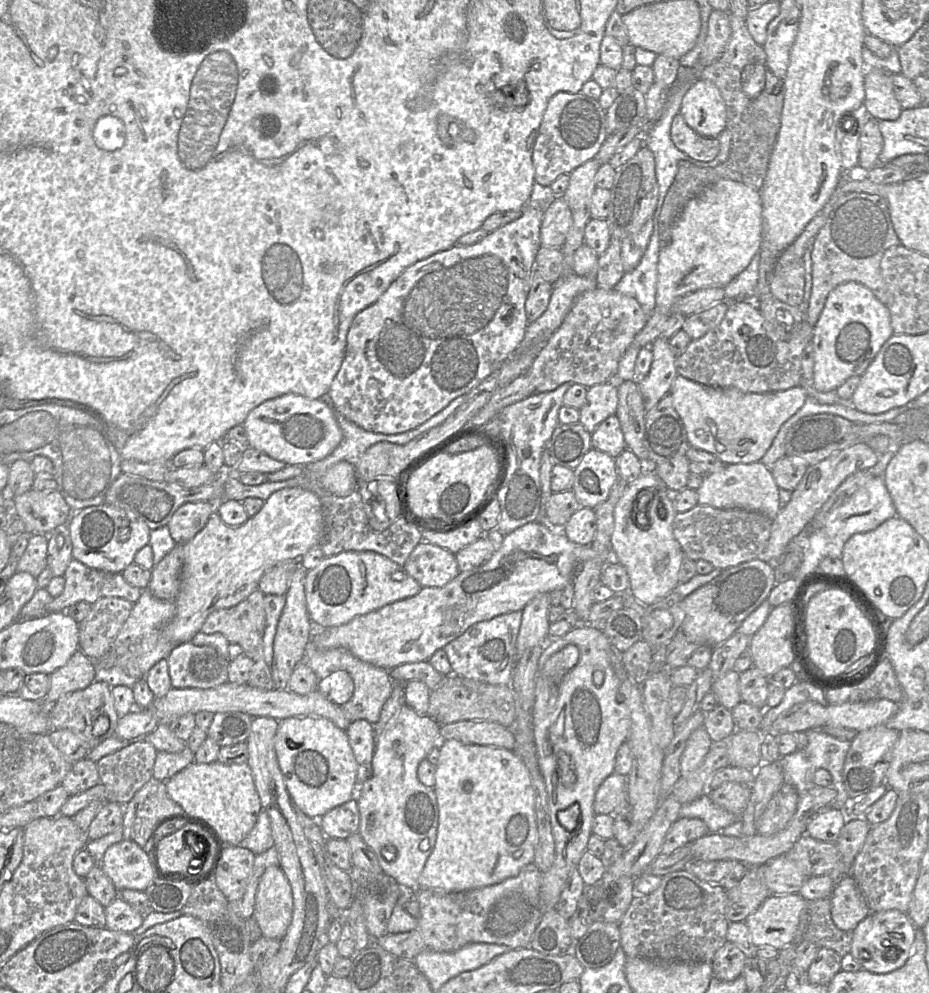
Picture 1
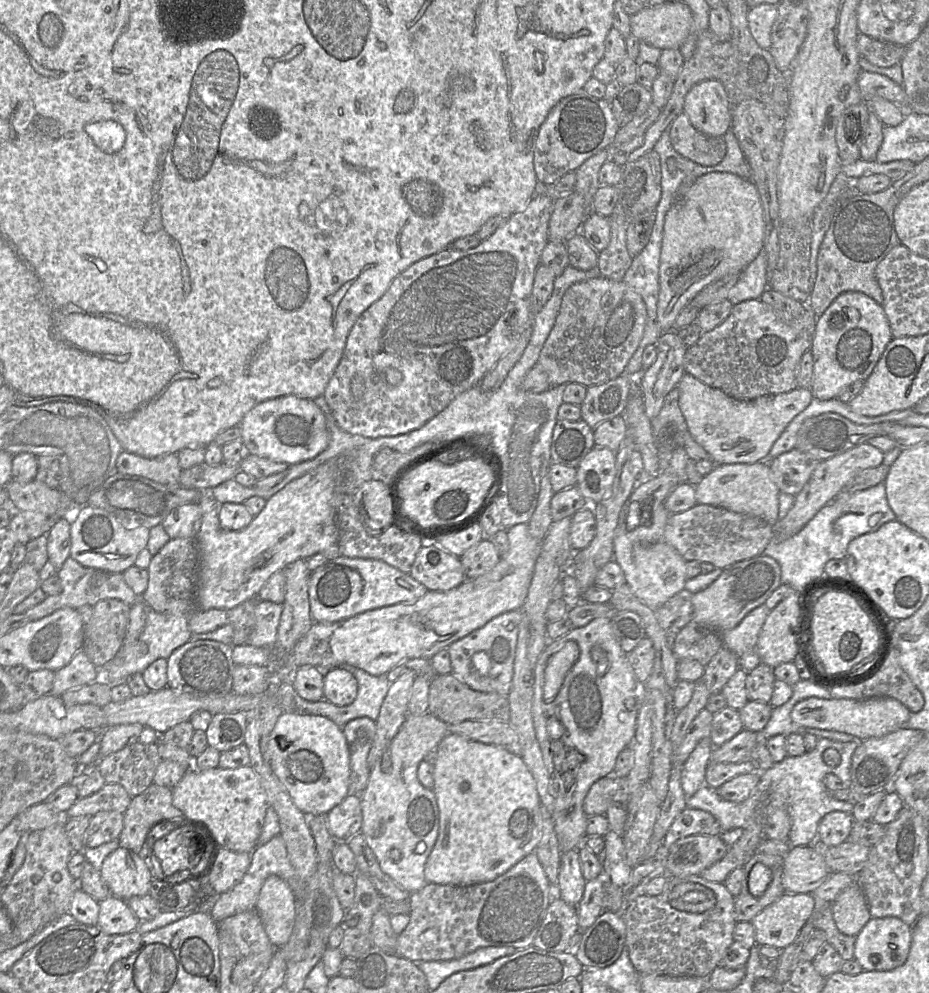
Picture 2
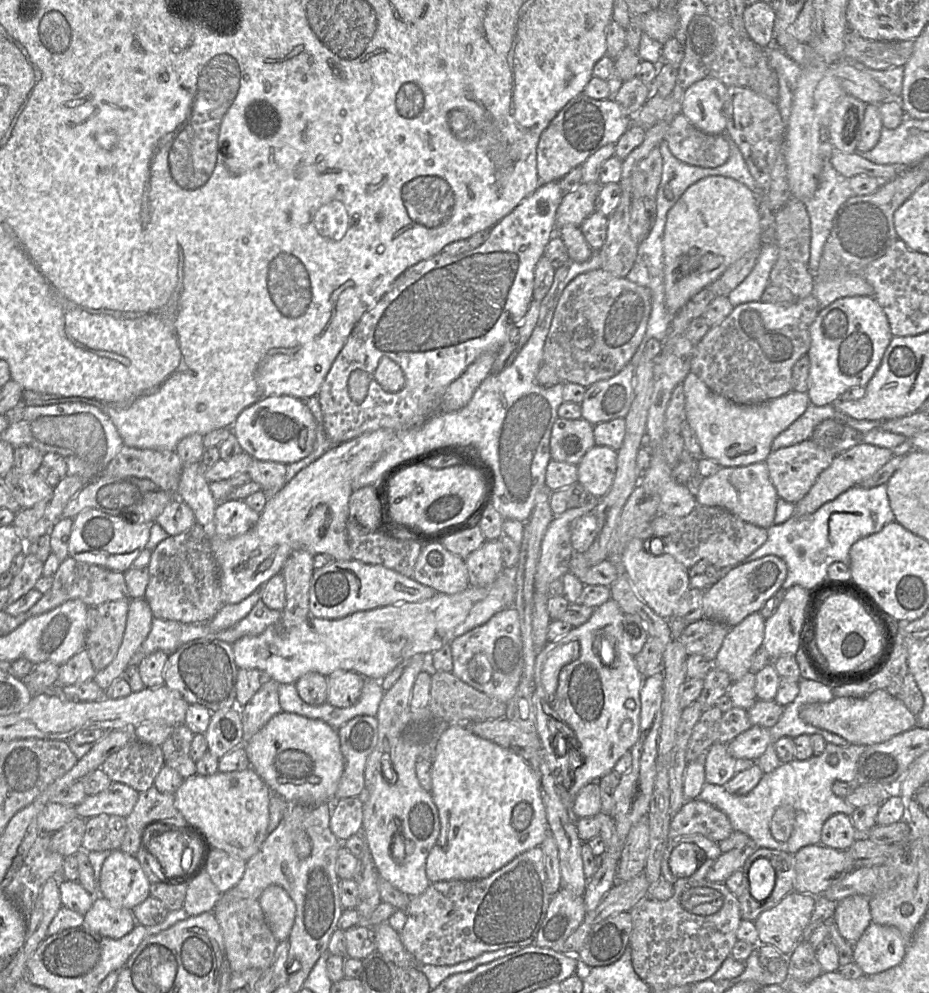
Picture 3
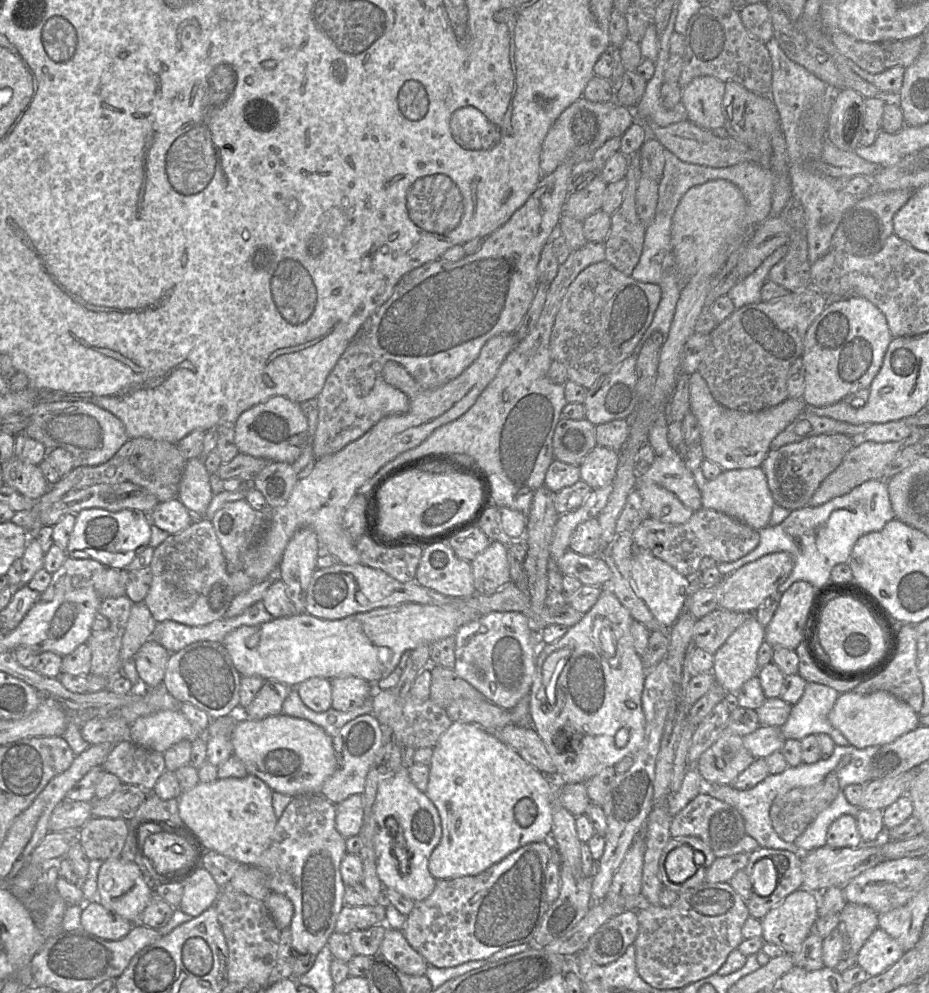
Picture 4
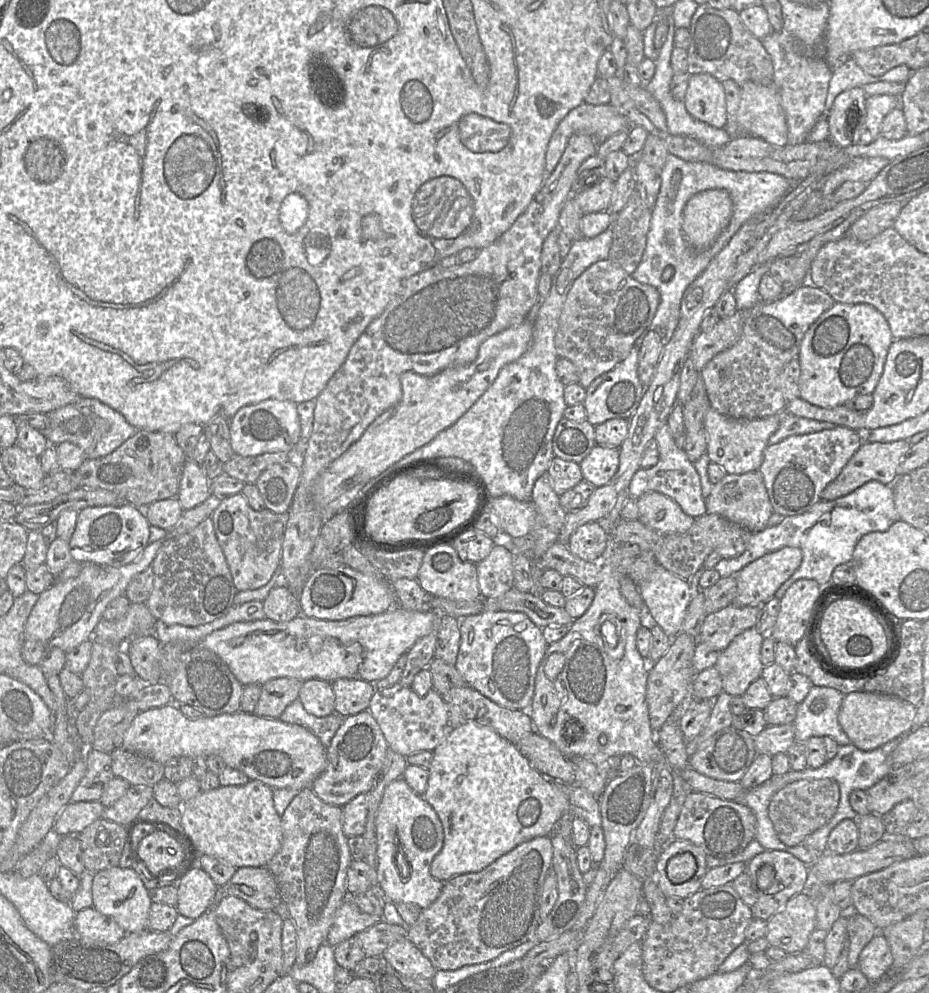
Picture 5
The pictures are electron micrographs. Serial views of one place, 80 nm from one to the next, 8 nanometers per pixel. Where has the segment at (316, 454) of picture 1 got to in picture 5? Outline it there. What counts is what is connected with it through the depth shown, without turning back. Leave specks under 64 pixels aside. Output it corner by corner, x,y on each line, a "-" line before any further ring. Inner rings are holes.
266,399
240,408
230,419
230,444
240,456
258,456
267,452
290,452
300,437
297,404
291,401

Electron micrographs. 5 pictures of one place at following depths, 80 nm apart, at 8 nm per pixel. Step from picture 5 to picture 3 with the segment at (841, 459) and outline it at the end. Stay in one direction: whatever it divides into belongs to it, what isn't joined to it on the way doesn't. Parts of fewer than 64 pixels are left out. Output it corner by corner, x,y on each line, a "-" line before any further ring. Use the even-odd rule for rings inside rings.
808,439
793,446
772,451
765,464
778,497
786,502
797,504
808,494
818,476
830,466
834,457
812,439

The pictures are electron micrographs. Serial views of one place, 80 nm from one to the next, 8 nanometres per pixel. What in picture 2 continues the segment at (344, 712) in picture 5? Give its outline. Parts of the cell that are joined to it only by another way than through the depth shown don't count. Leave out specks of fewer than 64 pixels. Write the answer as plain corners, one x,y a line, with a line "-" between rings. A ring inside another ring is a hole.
336,667
324,670
324,700
336,706
348,706
358,693
358,682
349,668

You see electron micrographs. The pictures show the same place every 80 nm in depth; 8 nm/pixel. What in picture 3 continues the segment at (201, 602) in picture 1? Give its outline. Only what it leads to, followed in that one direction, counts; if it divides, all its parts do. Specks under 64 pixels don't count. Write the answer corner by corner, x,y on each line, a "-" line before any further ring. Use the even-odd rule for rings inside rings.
379,429
334,445
324,455
301,470
276,495
268,496
268,501
260,513
257,523
246,533
231,539
222,539
216,533
215,510
217,503
211,493
209,483
205,479
203,464
196,462
185,465
178,485
178,497
193,510
197,523
203,527
210,539
224,604
241,602
273,576
280,574
286,560
294,551
306,550
313,556
327,554
337,561
352,560
346,535
349,499
353,493
352,483
381,458
385,451
392,446
392,439
395,439
397,434
398,431

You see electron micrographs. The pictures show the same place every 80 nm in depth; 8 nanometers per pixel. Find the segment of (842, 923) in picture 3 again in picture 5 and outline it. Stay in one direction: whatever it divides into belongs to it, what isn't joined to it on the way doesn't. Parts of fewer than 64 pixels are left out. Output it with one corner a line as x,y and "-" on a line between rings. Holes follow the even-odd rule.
853,911
848,912
847,933
850,941
848,964
850,969
858,967
860,953
879,930
865,916

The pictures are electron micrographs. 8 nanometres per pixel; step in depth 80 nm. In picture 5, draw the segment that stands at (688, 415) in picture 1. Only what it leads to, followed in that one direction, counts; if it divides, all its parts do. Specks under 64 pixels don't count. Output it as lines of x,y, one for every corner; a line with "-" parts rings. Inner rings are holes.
711,406
705,413
703,429
707,436
707,454
726,474
745,474
758,471
764,458
769,438
779,428
781,413
760,419
734,419
720,414

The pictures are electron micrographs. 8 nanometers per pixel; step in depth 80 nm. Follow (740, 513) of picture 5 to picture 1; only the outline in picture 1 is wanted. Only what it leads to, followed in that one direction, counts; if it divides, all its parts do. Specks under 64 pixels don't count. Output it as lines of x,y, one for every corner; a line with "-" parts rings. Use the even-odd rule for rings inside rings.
761,461
729,464
720,472
707,474
703,476
703,482
696,492
698,505
702,506
759,512
772,521
780,511
779,487
773,478
772,471

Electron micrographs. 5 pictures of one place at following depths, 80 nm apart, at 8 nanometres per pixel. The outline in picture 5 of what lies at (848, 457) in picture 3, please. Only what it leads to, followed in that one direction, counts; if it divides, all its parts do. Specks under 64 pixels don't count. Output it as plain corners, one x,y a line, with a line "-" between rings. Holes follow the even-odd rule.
908,440
890,443
864,442
844,466
840,474
821,493
821,501
831,501
843,497
869,481
879,481
892,485
897,479
897,468
905,458
911,444

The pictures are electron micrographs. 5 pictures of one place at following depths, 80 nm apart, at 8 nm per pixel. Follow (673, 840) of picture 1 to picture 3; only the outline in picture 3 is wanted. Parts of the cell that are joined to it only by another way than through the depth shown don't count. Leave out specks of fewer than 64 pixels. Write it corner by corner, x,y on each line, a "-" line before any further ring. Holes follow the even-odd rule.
695,799
686,801
673,815
668,837
670,841
681,836
702,835
719,844
733,832
725,813
705,801

